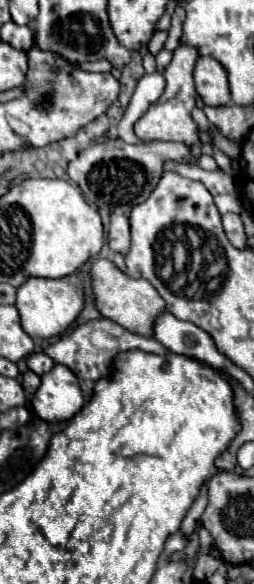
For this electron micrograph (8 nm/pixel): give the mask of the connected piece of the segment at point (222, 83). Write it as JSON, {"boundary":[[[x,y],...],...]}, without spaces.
{"boundary":[[[198,57],[194,67],[194,85],[196,85],[196,93],[202,97],[206,105],[218,107],[230,103],[228,75],[216,59]]]}

